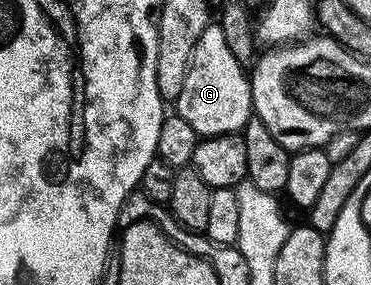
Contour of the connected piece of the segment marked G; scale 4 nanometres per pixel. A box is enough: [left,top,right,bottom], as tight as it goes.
[175,25,254,137]

